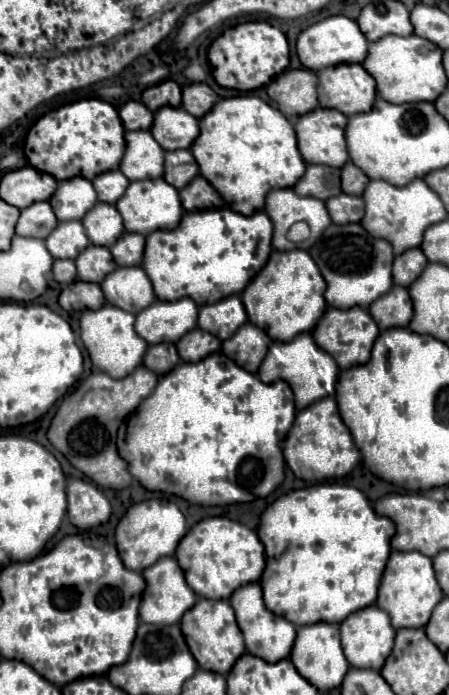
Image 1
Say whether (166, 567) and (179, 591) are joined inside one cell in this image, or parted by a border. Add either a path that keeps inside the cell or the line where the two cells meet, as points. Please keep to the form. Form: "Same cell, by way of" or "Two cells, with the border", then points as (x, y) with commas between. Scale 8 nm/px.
Same cell, by way of (168, 579)

